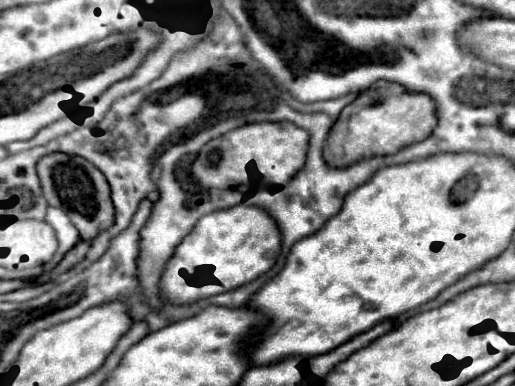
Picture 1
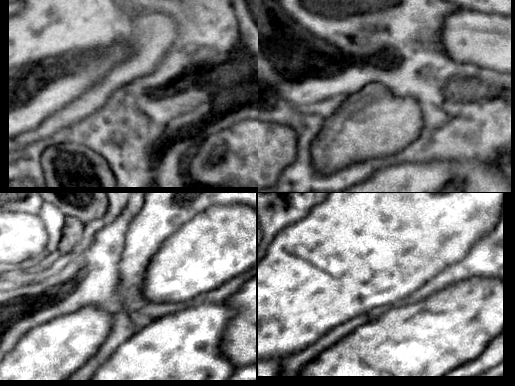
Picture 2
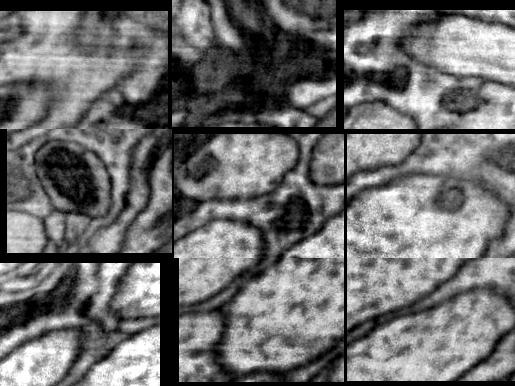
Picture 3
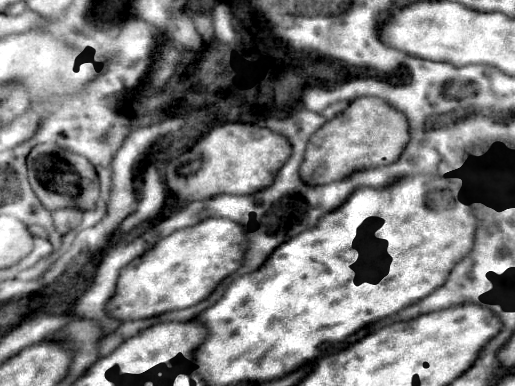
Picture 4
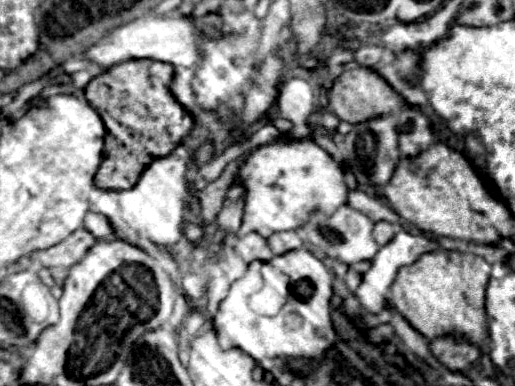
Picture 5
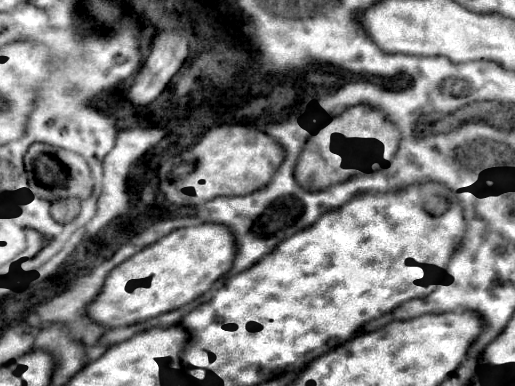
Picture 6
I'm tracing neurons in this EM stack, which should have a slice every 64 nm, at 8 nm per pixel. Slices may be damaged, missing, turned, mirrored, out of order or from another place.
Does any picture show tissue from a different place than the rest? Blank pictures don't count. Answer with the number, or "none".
5

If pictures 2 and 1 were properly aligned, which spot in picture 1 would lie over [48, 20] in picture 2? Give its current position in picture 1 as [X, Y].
[39, 26]

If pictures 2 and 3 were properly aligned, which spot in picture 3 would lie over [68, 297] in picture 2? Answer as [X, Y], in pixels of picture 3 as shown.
[58, 308]

